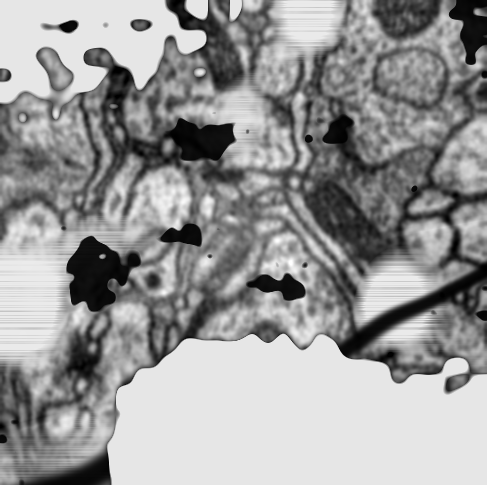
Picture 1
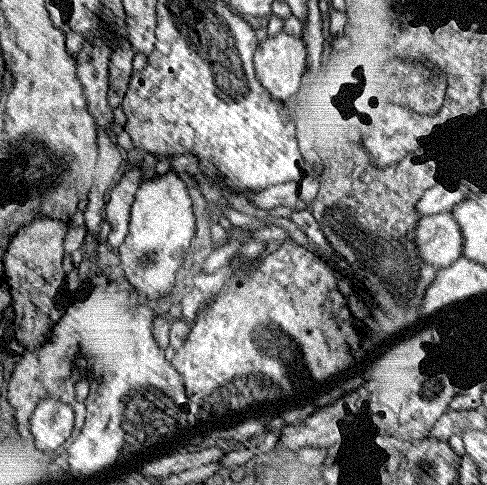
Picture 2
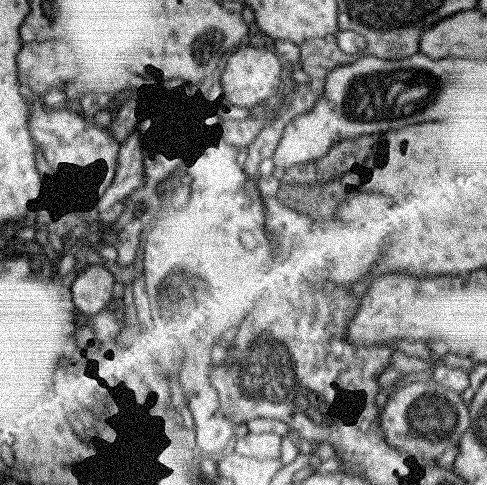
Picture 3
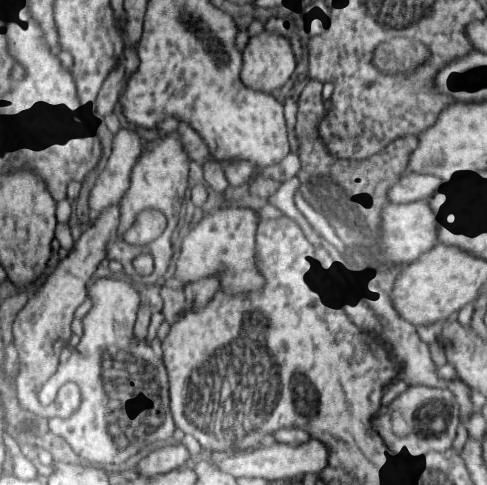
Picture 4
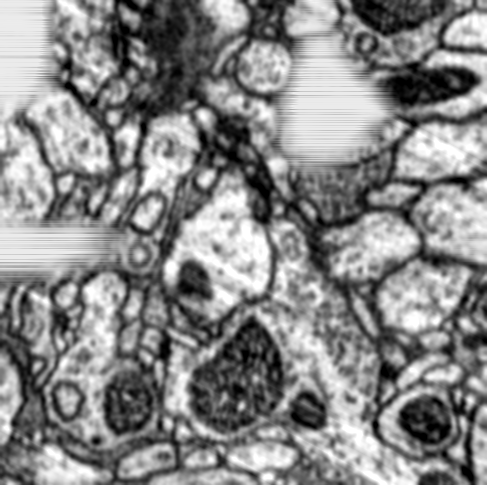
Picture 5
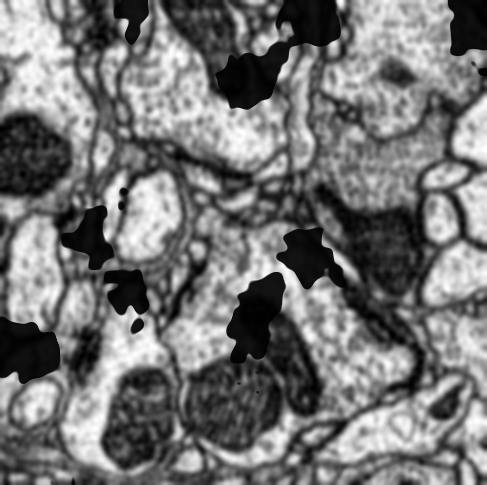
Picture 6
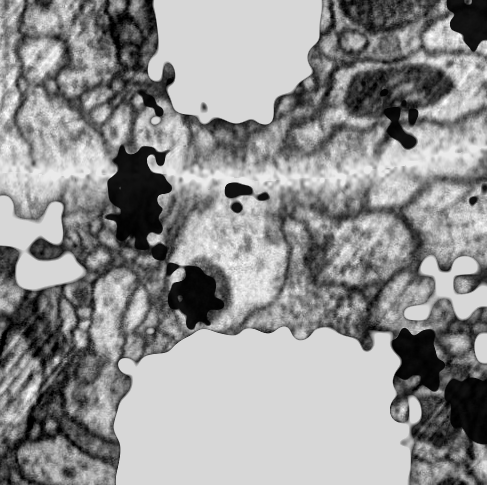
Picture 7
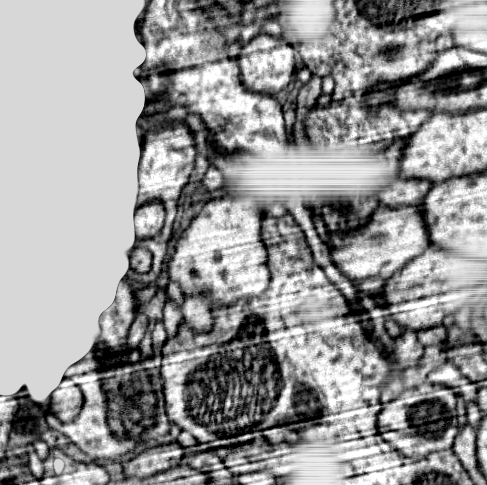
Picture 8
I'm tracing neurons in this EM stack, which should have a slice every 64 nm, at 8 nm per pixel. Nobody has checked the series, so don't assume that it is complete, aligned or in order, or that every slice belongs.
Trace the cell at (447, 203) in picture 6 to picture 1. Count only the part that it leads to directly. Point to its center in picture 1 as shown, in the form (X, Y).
(429, 241)

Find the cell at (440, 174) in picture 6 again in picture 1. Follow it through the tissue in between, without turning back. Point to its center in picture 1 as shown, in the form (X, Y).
(430, 201)

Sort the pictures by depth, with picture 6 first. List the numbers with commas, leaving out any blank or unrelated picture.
6, 2, 1, 4, 8, 5, 7, 3

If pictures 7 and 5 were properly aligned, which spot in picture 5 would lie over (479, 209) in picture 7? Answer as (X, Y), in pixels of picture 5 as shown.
(467, 210)

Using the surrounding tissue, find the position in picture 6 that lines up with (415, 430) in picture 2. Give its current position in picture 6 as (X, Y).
(425, 452)

